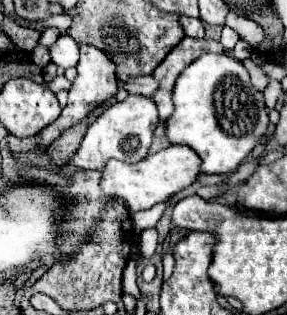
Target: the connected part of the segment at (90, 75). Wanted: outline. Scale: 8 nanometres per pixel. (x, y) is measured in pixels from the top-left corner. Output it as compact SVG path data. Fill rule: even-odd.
M80 46L80 62L78 62L76 68L78 68L78 76L72 82L68 104L62 110L62 114L50 126L46 126L44 130L40 130L40 134L36 136L36 148L38 150L46 150L66 128L72 128L74 124L78 124L94 108L98 108L102 102L110 100L116 94L116 90L118 90L118 80L114 76L114 70L116 70L114 62L108 56L104 56L100 50L96 50L94 46Z

